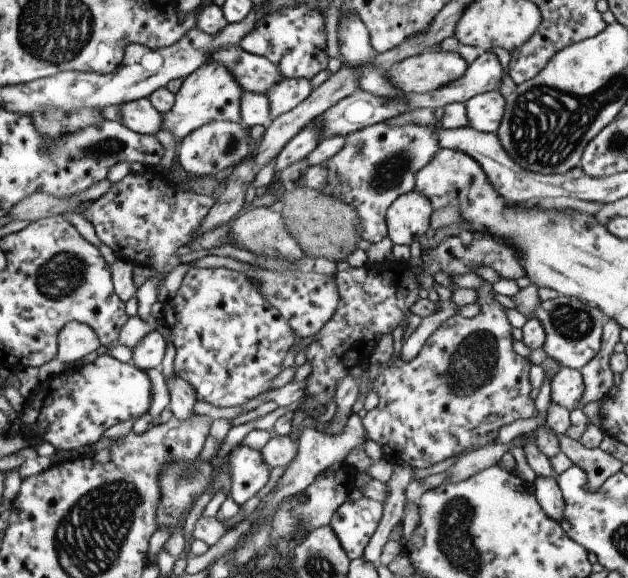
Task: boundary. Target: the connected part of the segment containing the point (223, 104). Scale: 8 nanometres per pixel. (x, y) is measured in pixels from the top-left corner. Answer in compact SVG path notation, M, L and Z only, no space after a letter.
M207 61L188 74L179 90L173 95L174 103L169 112L162 114L162 128L173 132L177 142L191 131L211 121L229 121L239 124L242 88L228 68L215 61Z

